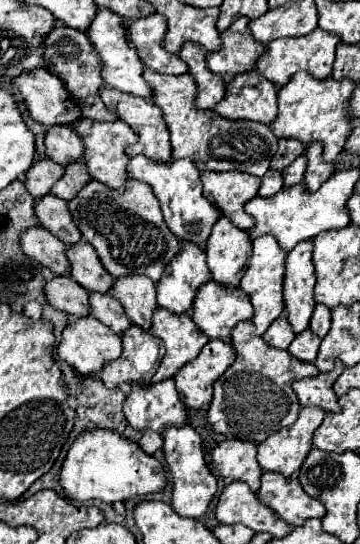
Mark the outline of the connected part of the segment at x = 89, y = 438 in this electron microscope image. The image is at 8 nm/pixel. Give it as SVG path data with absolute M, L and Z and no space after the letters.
M97 428L93 432L83 432L71 444L59 482L69 500L85 502L97 498L107 504L115 504L137 496L163 492L167 486L167 476L163 464L155 456L145 454L139 444L129 442L119 432Z

